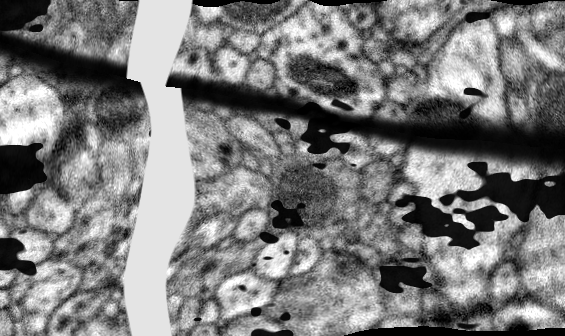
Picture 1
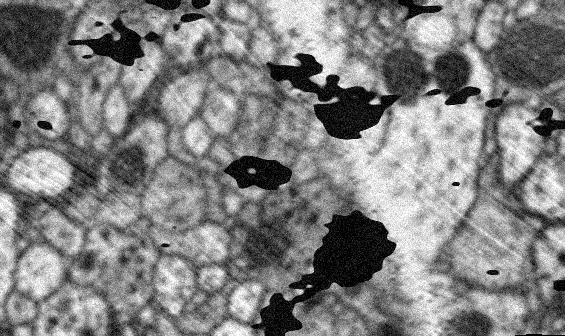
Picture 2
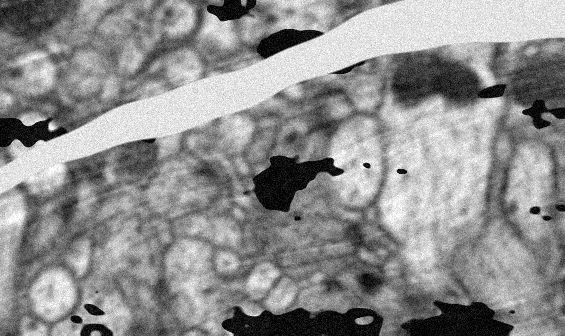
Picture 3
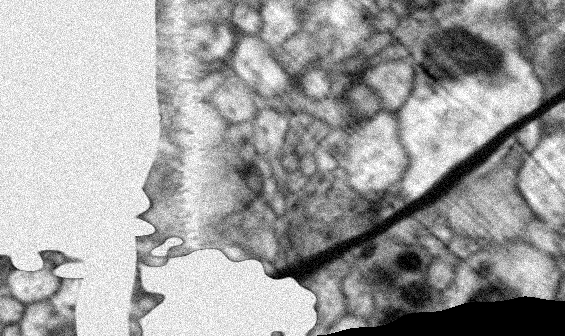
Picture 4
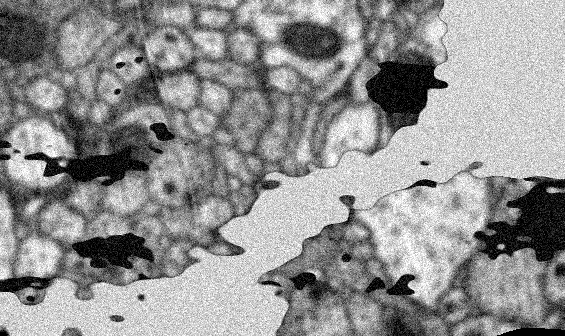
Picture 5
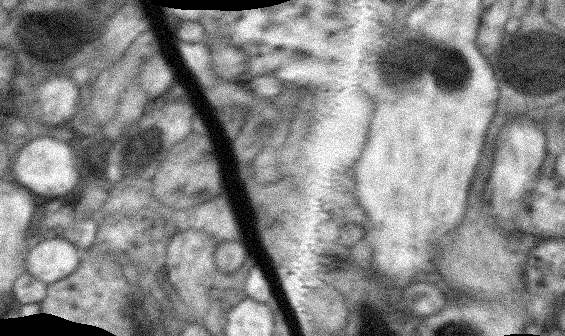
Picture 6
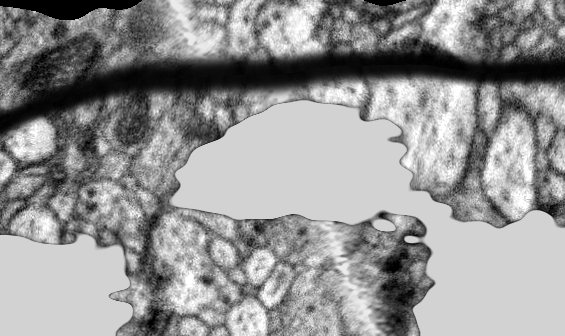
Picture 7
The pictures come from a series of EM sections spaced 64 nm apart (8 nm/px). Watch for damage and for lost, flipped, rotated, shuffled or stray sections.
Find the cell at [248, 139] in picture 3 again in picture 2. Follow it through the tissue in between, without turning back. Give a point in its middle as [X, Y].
[222, 109]

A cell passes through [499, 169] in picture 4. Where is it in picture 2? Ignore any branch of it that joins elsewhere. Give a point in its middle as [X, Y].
[494, 251]

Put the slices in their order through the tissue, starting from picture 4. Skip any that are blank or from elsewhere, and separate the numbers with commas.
4, 7, 3, 6, 2, 5, 1

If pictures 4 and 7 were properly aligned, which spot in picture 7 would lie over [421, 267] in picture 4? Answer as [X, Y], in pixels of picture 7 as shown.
[401, 268]

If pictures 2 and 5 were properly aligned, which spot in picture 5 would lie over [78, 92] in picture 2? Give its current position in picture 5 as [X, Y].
[72, 75]

